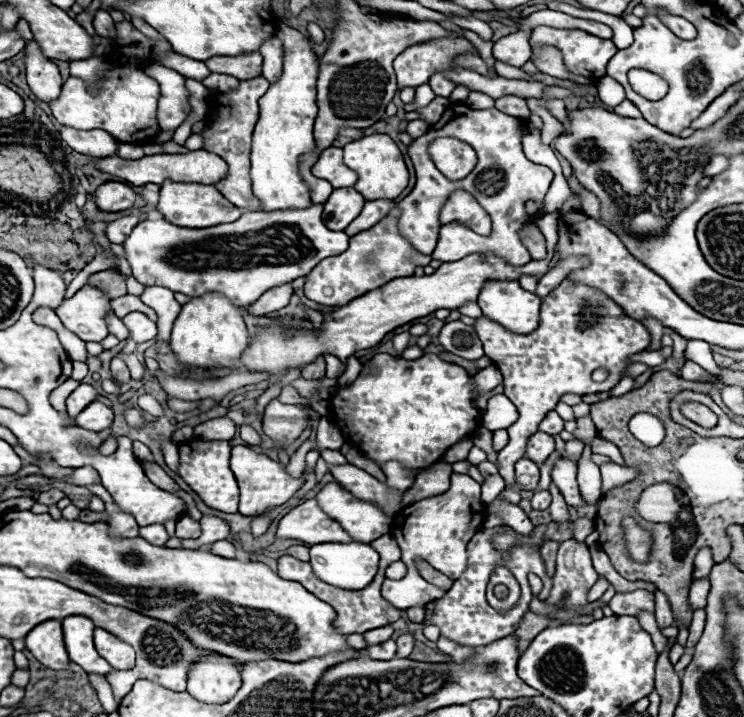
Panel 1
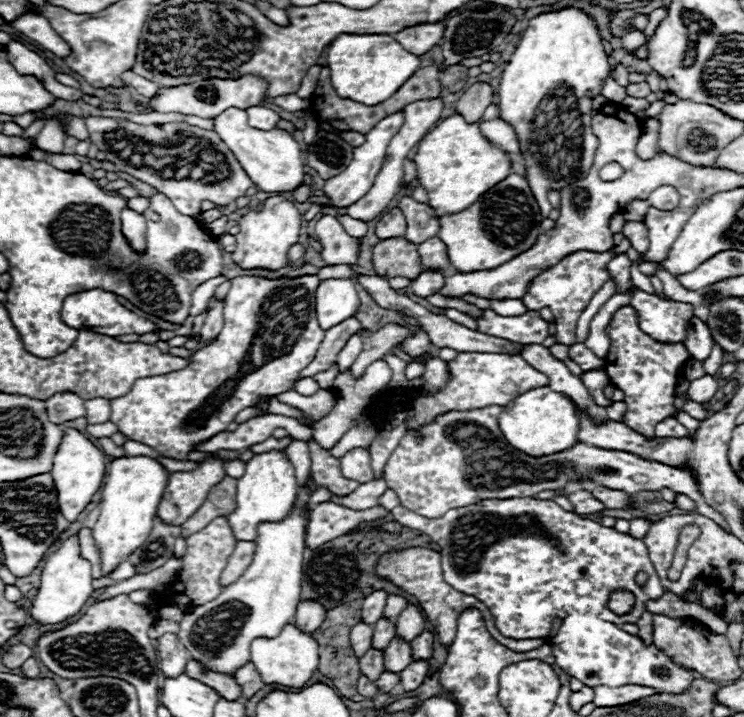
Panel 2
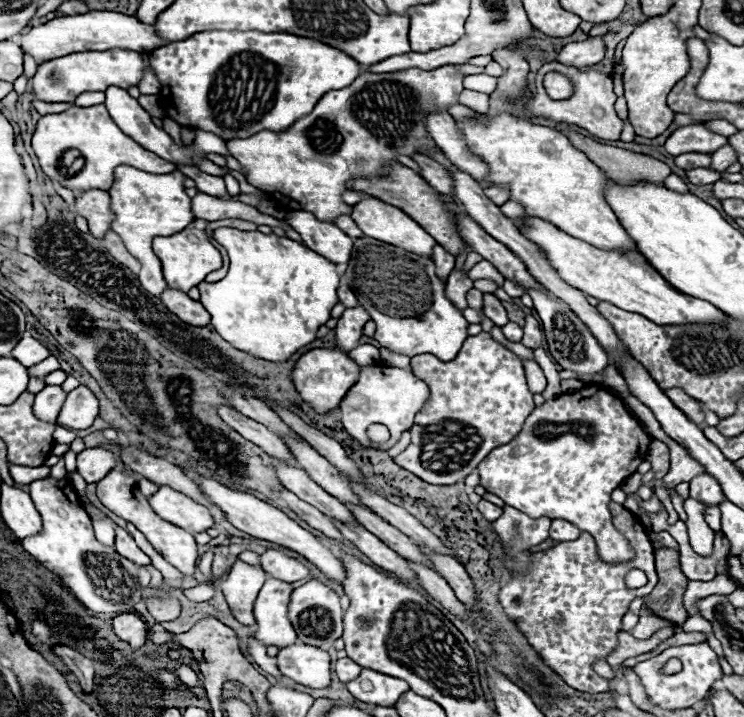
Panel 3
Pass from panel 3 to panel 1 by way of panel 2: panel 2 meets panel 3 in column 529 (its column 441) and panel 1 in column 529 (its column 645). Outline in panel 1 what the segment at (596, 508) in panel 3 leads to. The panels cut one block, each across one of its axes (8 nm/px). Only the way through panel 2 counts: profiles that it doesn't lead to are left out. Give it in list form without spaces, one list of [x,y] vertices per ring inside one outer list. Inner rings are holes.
[[[522,458],[516,462],[516,486],[520,490],[536,490],[538,480],[540,480],[540,472],[536,462],[528,458]]]

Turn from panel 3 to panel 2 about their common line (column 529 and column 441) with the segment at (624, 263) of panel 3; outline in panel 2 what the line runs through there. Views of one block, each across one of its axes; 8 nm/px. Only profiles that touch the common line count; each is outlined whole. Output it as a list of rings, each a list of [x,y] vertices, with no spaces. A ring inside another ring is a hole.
[[[510,174],[488,192],[484,192],[478,202],[466,210],[440,216],[438,238],[446,244],[448,258],[460,272],[490,270],[526,252],[542,232],[540,222],[540,208],[528,186],[528,180],[524,176]]]

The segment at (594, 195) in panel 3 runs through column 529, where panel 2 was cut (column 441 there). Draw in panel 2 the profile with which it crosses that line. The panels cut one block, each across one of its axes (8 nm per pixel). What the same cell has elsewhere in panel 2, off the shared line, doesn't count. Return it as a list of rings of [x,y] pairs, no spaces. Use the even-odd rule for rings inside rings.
[[[452,114],[438,122],[418,144],[414,162],[418,168],[418,182],[426,188],[430,206],[438,216],[460,212],[472,206],[478,196],[502,182],[512,168],[510,152],[494,146],[482,132],[480,122],[468,124],[460,114]]]

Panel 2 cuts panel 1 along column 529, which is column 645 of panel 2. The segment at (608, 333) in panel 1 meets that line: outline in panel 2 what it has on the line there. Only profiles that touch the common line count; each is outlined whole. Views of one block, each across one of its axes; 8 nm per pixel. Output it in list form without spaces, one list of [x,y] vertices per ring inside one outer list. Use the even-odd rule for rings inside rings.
[[[624,306],[612,316],[608,336],[610,352],[604,370],[610,376],[610,382],[626,396],[624,424],[644,438],[656,438],[656,424],[666,418],[676,418],[674,388],[676,380],[682,378],[682,366],[690,360],[690,354],[684,344],[662,344],[644,334],[636,322],[636,310],[632,310],[632,306]]]

